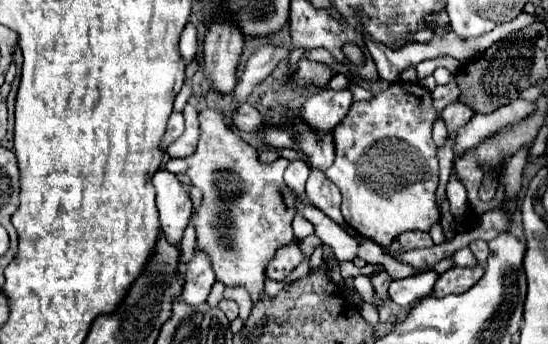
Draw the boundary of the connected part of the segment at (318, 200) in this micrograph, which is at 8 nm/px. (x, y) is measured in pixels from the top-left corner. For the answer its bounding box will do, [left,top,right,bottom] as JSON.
[305,170,345,226]

